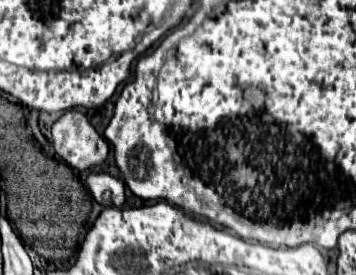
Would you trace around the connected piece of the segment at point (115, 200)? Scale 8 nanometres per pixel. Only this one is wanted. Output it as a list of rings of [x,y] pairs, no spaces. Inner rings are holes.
[[[91,172],[85,180],[91,196],[103,206],[121,206],[125,202],[125,184],[103,172]]]

